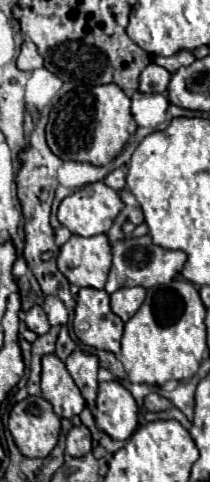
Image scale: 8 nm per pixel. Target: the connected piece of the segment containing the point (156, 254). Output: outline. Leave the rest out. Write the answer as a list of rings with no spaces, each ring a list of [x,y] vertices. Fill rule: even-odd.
[[[150,235],[116,241],[112,245],[112,255],[114,255],[114,261],[112,261],[108,283],[104,287],[106,293],[114,293],[116,289],[122,289],[122,287],[144,287],[144,289],[150,289],[154,285],[170,283],[182,271],[186,259],[188,259],[184,251],[170,251],[170,249],[164,249],[164,247],[156,247],[152,243]]]

